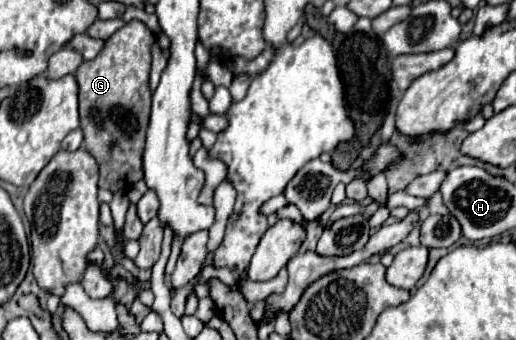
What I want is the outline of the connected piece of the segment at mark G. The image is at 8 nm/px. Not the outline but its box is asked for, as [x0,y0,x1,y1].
[76,22,156,192]

